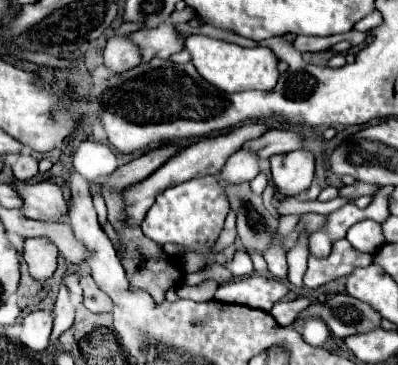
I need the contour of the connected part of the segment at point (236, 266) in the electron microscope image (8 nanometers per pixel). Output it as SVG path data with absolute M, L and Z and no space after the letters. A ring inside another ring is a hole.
M239 250L239 252L233 254L233 258L227 262L227 268L237 278L245 278L245 276L251 276L253 274L253 262L251 262L249 254L243 252L243 250Z

